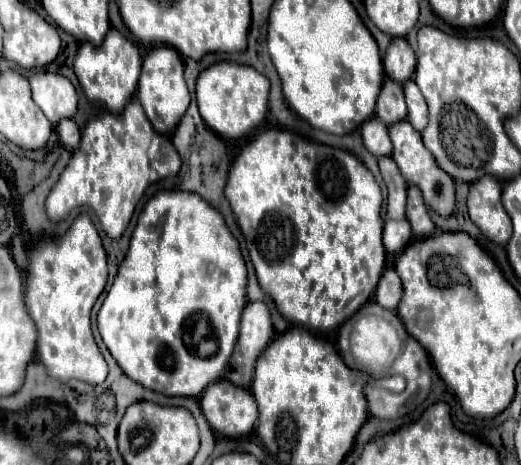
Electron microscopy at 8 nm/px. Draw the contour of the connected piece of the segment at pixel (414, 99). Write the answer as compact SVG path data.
M407 80L407 82L403 84L403 88L405 88L407 110L409 110L407 120L411 122L411 126L413 126L417 132L421 132L421 130L427 126L427 122L429 122L427 102L425 102L423 94L419 92L419 88L417 88L417 84L415 84L413 80Z

